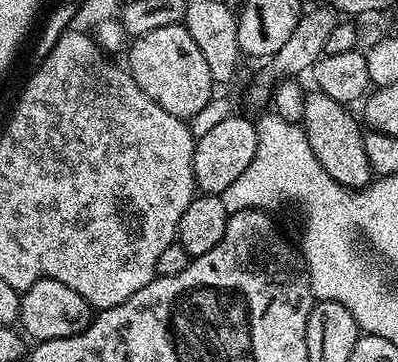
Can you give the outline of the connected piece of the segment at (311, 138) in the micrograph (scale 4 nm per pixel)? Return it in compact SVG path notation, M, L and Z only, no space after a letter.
M311 90L303 98L301 127L317 162L325 166L325 174L329 174L329 178L346 188L365 188L373 179L369 158L366 157L363 145L365 132L360 121L356 117L355 121L347 112L350 111L344 105L333 102L329 94Z

